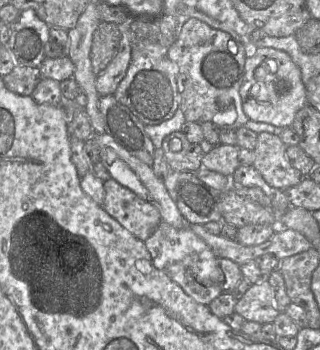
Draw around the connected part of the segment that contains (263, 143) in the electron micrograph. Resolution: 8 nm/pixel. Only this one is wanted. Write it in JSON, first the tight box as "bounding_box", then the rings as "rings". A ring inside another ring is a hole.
{"bounding_box":[253,132,303,191],"rings":[[[262,132],[257,136],[253,167],[272,187],[285,191],[300,183],[303,175],[286,157],[287,146],[273,133]]]}

